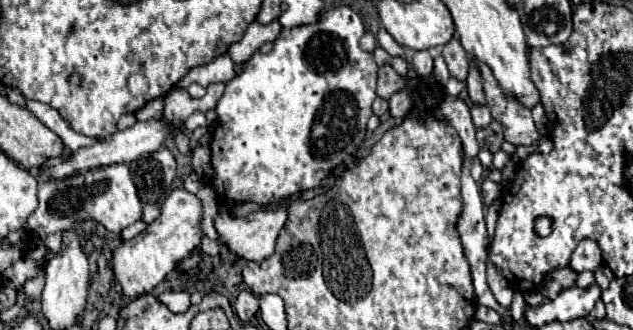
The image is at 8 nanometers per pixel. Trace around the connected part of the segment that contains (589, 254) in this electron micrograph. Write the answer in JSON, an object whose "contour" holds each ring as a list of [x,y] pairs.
{"contour":[[[582,239],[572,253],[568,267],[576,273],[582,273],[582,271],[596,271],[600,265],[602,265],[602,251],[598,243],[592,239]]]}

